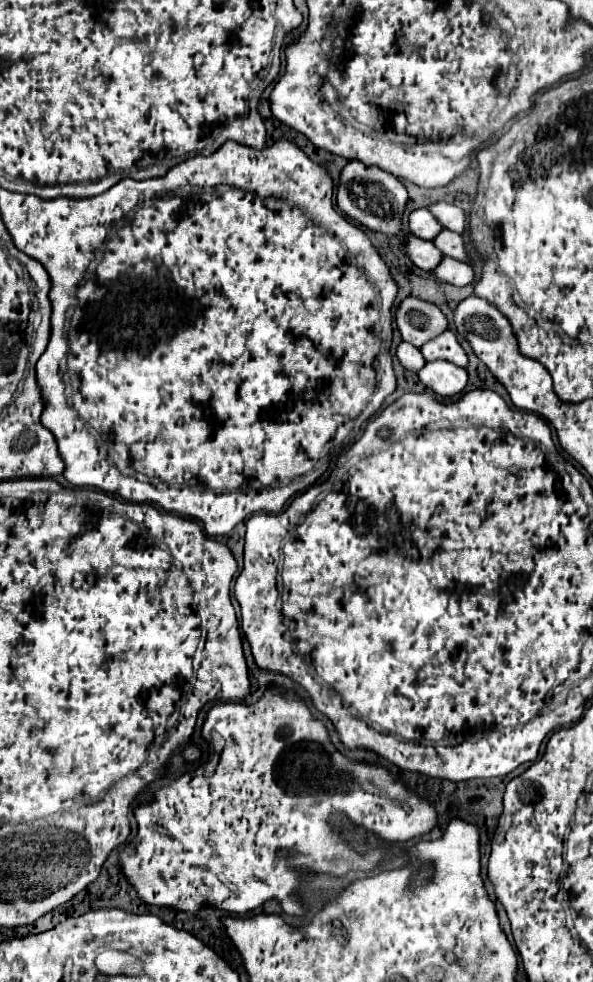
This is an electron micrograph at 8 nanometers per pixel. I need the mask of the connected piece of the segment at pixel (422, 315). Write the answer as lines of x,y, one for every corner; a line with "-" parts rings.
407,297
397,309
397,325
403,341
421,347
423,343
435,339
445,329
449,329
447,317
433,303
421,301
417,297

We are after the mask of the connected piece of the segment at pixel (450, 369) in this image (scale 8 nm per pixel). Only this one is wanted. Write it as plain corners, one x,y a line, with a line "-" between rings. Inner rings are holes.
431,361
419,371
419,379
425,387
435,391
441,397
453,397
459,395
469,377
463,367
457,367
447,361

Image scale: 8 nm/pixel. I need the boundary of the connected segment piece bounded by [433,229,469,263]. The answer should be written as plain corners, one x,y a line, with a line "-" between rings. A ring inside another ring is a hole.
443,229
435,241
433,241
443,255
447,257
453,257
453,259
459,259
459,261
467,261
469,263
469,255
467,255
467,249
465,249
465,243
463,243
463,237
459,233
453,233
449,229

